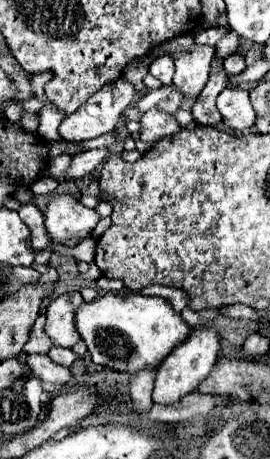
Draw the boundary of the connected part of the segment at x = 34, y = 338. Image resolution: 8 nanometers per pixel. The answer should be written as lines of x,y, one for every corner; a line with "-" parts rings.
40,314
36,318
36,324
32,326
30,332
30,340
24,346
24,352
28,354
46,354
52,348
52,340
44,334
44,316

